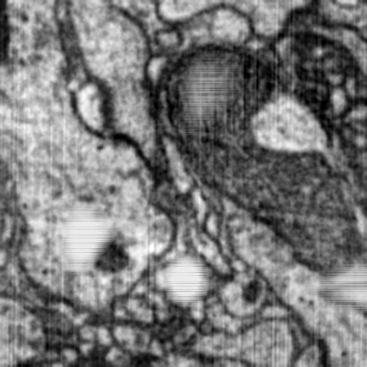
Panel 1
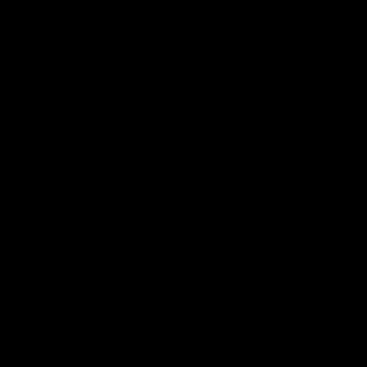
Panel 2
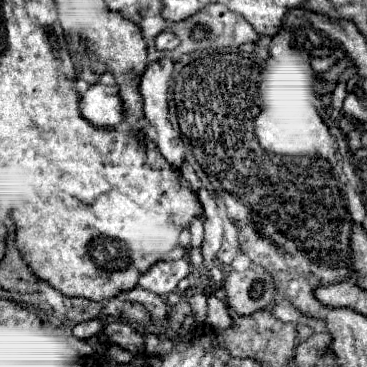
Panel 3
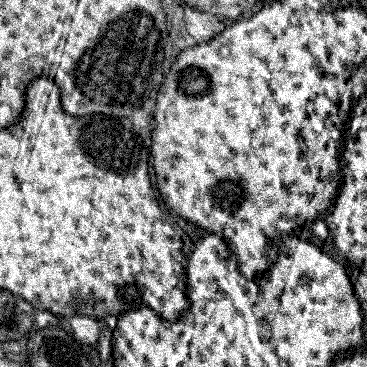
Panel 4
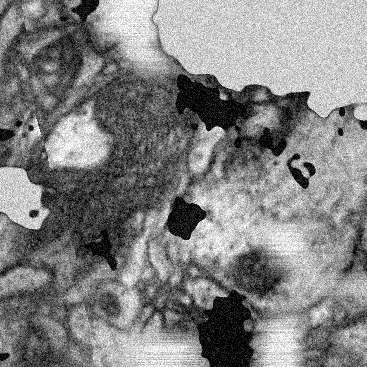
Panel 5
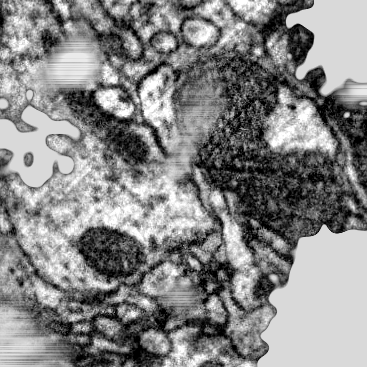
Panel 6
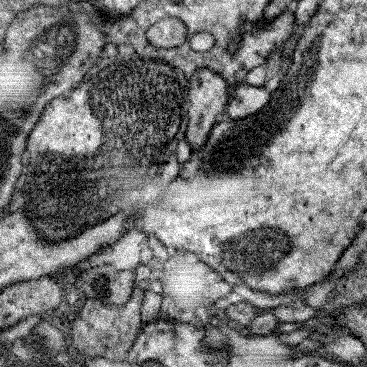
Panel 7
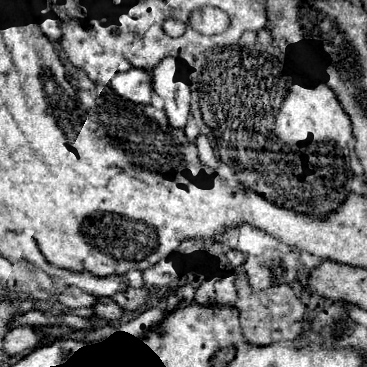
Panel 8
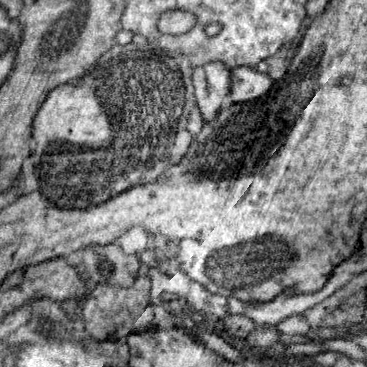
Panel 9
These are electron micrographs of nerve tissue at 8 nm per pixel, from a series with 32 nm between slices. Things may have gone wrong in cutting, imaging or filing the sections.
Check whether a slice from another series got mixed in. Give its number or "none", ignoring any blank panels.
4

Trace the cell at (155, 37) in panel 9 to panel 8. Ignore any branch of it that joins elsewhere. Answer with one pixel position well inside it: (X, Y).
(111, 52)

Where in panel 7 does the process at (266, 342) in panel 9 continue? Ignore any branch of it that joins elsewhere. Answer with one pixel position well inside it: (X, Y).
(265, 324)

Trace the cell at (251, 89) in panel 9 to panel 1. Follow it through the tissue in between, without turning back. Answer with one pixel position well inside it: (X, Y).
(90, 101)

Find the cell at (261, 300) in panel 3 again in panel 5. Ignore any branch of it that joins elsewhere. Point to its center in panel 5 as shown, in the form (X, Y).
(120, 307)

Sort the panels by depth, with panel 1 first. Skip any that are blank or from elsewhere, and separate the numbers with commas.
1, 3, 5, 6, 7, 8, 9

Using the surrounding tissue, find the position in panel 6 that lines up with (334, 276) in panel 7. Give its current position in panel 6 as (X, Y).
(32, 276)

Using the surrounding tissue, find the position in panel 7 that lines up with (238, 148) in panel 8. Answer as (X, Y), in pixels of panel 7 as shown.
(138, 162)

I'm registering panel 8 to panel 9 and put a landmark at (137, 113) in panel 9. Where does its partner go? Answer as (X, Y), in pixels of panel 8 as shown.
(248, 113)

